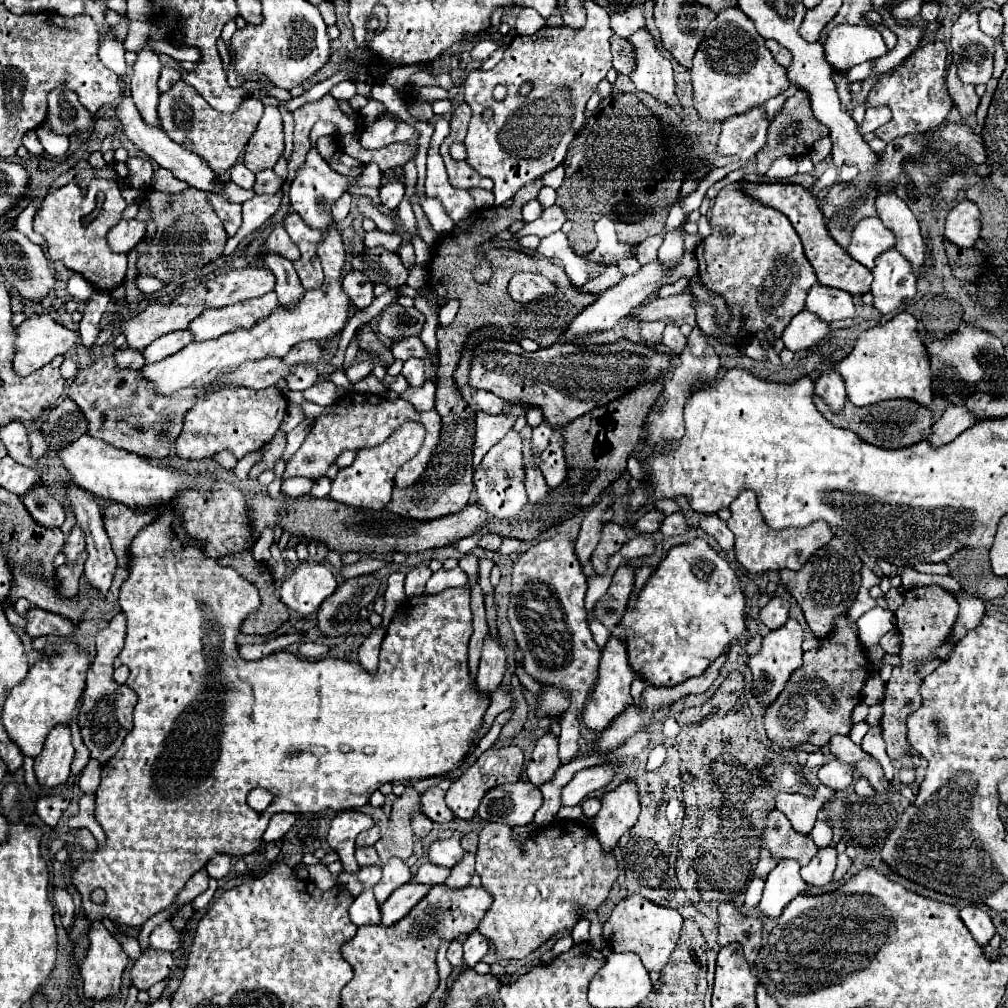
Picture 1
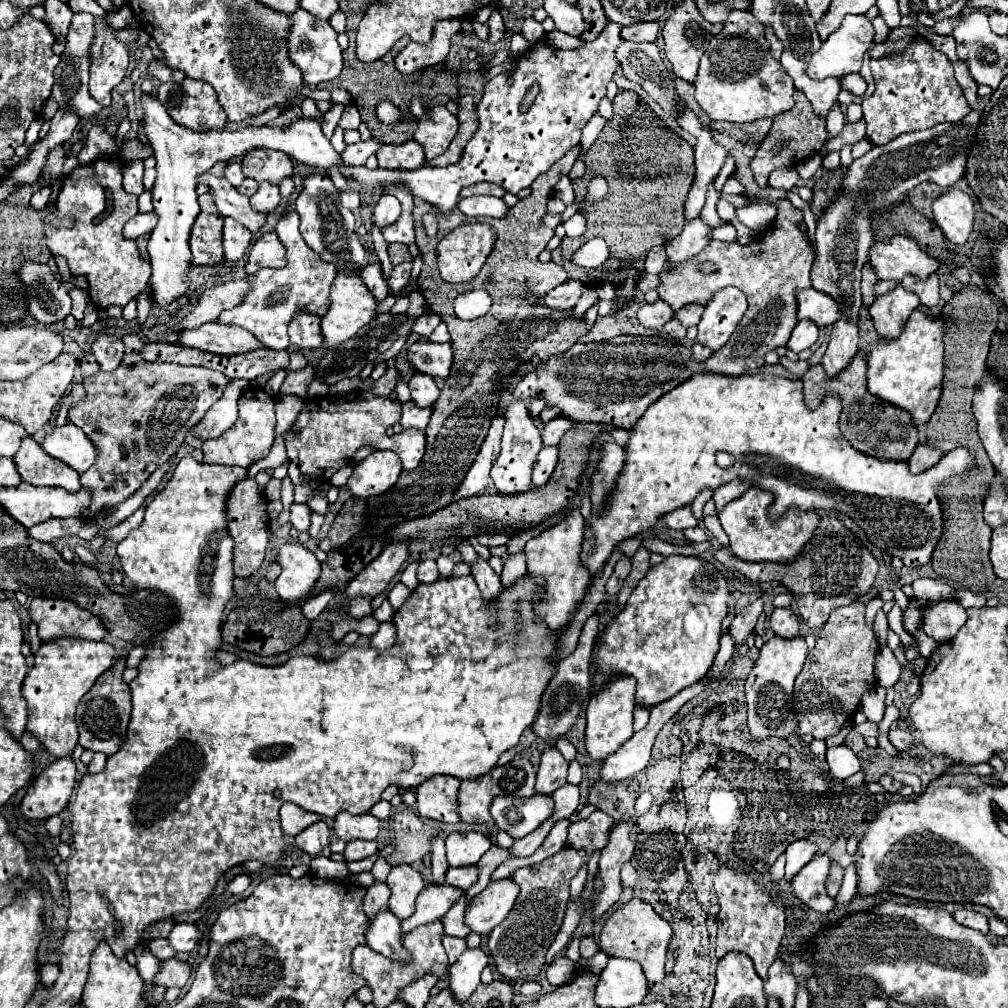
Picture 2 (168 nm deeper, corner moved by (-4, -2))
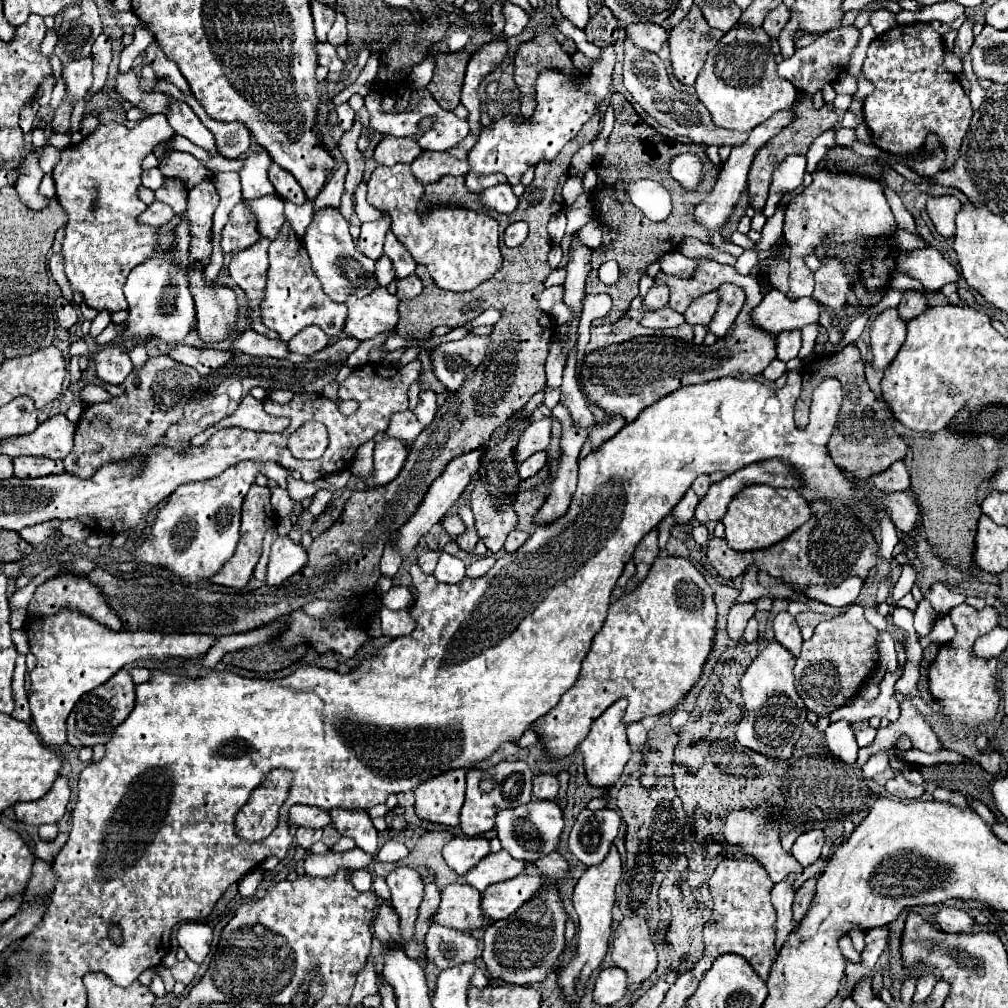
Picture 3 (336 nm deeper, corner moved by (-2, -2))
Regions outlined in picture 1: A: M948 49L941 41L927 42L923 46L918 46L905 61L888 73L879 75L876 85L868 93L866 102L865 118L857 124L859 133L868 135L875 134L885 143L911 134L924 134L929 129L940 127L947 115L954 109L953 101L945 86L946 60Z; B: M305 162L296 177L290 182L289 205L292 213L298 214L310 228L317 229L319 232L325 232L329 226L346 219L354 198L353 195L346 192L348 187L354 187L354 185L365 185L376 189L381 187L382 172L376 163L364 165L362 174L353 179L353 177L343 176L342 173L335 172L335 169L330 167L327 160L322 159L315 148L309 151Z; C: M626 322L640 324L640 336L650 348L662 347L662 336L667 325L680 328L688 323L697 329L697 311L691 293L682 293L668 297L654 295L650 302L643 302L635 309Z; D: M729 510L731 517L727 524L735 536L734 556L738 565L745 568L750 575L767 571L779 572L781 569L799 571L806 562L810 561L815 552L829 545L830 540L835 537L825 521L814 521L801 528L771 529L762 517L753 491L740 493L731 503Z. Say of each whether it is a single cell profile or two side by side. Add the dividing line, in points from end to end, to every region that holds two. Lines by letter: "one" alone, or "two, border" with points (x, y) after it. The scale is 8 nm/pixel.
A: two, border (867, 106), (884, 104), (891, 113), (890, 118), (873, 131)
B: two, border (347, 192), (330, 206), (330, 215), (335, 223)
C: two, border (639, 323), (659, 320), (665, 325)
D: one

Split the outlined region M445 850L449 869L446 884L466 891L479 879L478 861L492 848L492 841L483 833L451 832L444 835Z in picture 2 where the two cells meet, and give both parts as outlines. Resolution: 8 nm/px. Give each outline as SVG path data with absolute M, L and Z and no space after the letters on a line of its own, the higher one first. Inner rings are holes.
M477 831L451 832L444 838L449 868L477 865L482 855L492 848L492 841Z
M478 864L468 867L449 868L446 873L446 884L466 891L471 885L476 884L479 874Z

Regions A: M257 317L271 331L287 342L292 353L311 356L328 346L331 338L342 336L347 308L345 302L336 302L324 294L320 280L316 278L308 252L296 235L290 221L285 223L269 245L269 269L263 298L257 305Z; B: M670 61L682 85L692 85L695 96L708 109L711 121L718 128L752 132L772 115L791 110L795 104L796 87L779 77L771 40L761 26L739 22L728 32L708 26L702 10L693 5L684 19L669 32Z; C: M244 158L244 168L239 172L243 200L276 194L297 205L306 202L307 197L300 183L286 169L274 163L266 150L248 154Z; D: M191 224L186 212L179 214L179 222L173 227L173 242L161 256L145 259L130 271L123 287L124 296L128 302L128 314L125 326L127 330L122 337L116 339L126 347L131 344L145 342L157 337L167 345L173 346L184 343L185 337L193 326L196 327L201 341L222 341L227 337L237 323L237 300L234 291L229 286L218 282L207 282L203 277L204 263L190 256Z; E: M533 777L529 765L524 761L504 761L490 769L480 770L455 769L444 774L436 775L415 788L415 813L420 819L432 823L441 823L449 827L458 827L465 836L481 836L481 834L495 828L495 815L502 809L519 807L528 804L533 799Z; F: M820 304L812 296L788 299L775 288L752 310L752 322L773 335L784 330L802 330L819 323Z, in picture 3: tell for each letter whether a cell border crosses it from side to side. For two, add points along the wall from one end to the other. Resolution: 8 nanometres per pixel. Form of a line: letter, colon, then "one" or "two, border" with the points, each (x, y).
A: two, border (330, 338), (316, 324), (312, 324), (294, 334), (287, 342)
B: two, border (724, 32), (706, 53), (703, 65), (697, 73), (693, 85)
C: two, border (272, 161), (267, 168), (267, 178), (275, 193)
D: two, border (189, 255), (187, 277), (193, 299), (195, 325)
E: two, border (467, 769), (464, 775), (464, 799), (459, 812), (458, 826)
F: one

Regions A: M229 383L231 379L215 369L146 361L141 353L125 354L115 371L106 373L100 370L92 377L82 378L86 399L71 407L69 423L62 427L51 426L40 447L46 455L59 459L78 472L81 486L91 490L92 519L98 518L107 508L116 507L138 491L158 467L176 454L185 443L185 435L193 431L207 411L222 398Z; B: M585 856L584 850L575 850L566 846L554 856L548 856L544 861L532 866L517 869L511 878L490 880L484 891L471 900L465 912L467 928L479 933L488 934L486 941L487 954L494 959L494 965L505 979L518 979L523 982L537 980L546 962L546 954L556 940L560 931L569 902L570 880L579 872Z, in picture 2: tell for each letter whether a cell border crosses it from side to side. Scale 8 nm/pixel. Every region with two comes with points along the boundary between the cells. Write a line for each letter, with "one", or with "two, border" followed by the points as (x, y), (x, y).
A: two, border (70, 422), (85, 434), (96, 452), (92, 464), (79, 474)
B: two, border (511, 877), (518, 885), (519, 892), (509, 913), (489, 934)

